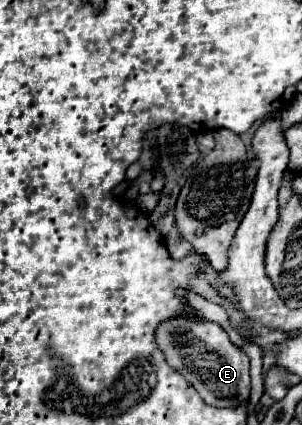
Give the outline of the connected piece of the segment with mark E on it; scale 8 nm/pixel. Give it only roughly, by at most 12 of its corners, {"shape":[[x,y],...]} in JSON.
{"shape":[[161,325],[167,363],[213,407],[249,401],[249,357],[221,325]]}

